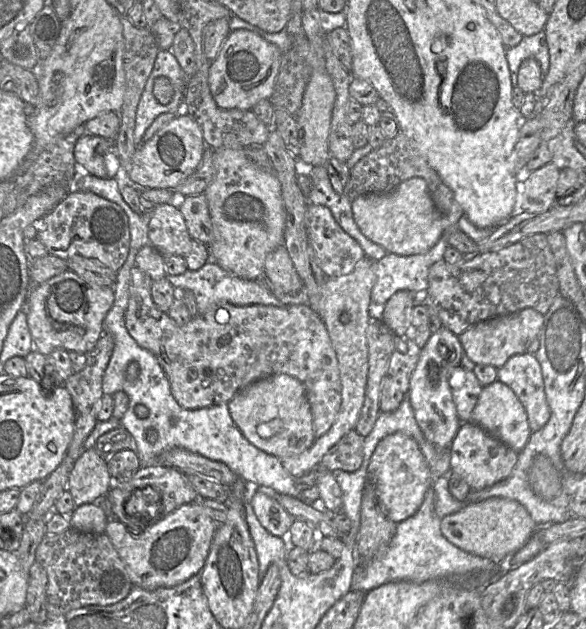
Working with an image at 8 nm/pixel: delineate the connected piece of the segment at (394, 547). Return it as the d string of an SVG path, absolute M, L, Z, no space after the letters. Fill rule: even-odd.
M430 488L418 511L397 524L395 535L383 551L369 562L360 563L356 567L351 590L367 594L372 589L390 582L426 582L459 579L477 573L494 573L499 563L467 553L444 537L441 519L435 513L435 491Z

